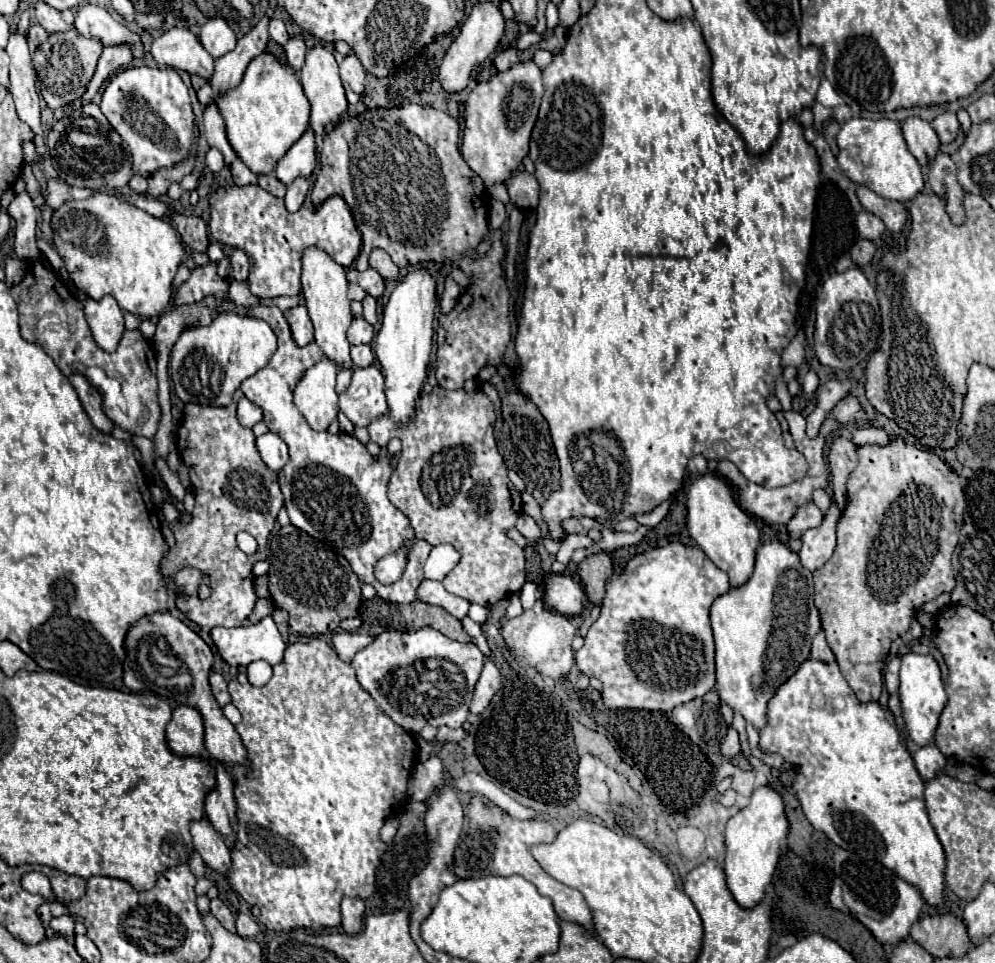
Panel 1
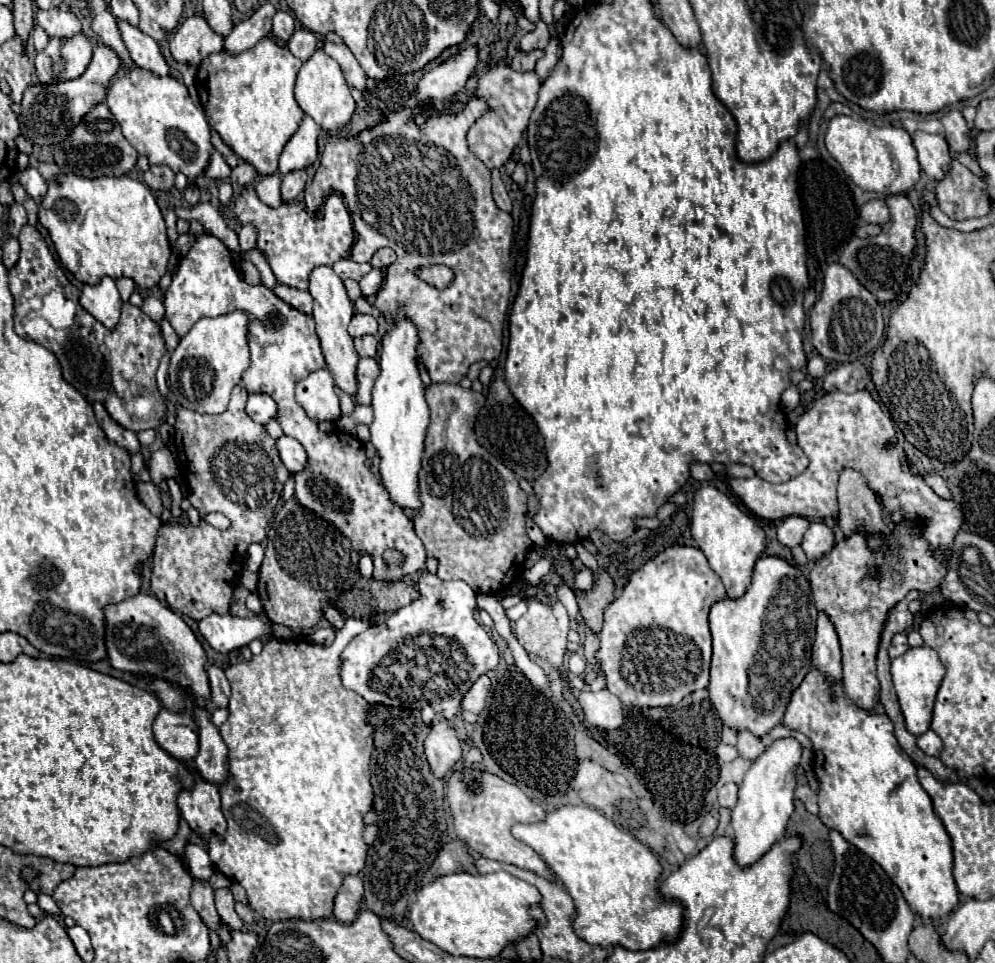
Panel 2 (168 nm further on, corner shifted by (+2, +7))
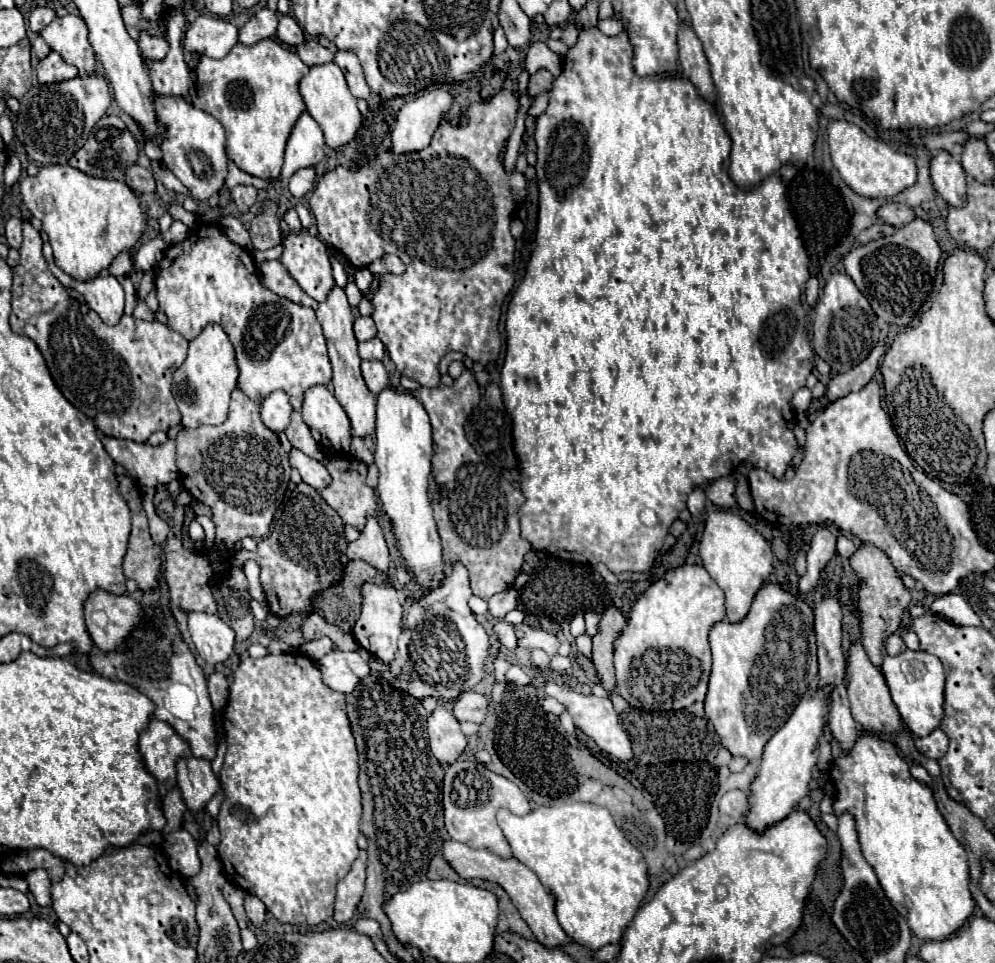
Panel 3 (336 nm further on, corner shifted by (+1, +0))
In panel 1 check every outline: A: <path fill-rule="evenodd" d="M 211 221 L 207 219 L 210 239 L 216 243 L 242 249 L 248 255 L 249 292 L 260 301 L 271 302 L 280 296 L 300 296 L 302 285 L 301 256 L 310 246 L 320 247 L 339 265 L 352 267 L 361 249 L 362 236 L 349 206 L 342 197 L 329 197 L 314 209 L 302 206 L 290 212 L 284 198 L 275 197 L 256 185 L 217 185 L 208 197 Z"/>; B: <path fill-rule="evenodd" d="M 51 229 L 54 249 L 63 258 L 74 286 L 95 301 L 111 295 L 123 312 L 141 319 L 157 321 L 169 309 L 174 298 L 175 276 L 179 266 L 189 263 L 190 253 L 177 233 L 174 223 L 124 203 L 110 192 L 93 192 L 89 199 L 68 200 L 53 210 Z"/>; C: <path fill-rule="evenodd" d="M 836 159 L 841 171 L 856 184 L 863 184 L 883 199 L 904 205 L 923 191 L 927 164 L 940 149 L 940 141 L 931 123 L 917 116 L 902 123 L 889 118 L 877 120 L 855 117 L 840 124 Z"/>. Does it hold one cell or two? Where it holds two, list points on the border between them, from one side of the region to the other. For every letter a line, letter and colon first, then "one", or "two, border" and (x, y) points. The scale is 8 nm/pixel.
A: one
B: one
C: two, border (900, 123), (906, 147), (923, 169)

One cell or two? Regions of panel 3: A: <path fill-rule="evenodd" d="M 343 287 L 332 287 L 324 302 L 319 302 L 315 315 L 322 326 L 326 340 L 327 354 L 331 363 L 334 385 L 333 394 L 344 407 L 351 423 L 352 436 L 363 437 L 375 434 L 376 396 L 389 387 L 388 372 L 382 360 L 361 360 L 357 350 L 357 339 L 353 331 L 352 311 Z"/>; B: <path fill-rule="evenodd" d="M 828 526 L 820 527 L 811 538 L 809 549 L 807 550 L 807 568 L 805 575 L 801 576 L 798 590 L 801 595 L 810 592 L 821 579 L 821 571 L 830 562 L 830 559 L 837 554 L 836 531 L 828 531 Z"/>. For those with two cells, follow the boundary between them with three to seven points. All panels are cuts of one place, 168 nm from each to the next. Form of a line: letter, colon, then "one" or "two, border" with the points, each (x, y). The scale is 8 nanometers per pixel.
A: two, border (361, 360), (361, 377), (365, 386), (376, 395)
B: one

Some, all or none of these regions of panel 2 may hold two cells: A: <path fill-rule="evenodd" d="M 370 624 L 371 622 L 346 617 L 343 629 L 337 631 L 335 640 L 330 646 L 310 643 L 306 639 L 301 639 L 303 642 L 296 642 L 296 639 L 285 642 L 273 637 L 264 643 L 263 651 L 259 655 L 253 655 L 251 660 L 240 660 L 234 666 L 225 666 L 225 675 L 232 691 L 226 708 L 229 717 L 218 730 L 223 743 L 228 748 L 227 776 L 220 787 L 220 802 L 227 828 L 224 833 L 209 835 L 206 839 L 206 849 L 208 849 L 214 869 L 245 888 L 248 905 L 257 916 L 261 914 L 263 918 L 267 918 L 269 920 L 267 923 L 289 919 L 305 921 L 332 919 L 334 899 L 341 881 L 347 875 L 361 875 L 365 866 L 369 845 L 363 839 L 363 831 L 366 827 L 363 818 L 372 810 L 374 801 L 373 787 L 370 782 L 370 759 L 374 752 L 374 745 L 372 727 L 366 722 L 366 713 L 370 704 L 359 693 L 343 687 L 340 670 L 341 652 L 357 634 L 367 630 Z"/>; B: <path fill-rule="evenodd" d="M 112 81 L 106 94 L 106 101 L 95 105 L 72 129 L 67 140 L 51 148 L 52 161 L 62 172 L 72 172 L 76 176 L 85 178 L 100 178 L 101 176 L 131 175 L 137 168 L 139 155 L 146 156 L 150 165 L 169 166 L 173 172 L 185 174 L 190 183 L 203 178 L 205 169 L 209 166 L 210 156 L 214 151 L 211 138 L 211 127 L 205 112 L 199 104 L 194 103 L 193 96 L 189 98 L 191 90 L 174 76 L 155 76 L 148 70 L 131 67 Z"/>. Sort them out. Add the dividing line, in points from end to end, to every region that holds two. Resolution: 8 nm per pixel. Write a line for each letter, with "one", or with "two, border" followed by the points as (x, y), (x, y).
A: one
B: two, border (106, 101), (105, 105), (118, 123), (122, 135), (140, 154)

